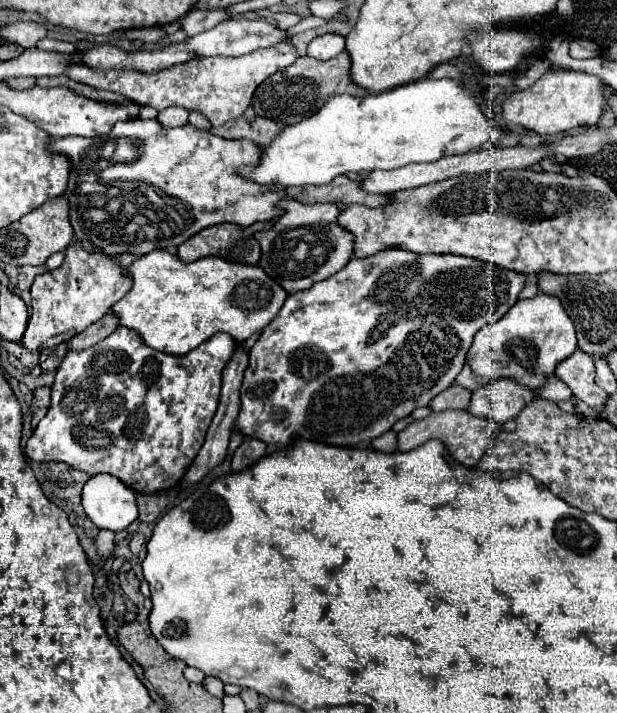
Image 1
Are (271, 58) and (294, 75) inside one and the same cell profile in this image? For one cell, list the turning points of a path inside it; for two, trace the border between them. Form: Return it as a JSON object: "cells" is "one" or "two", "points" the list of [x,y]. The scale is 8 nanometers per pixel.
{"cells":"two","points":[[250,106],[257,86],[264,82],[271,74],[284,71],[287,66],[295,63],[298,57]]}

